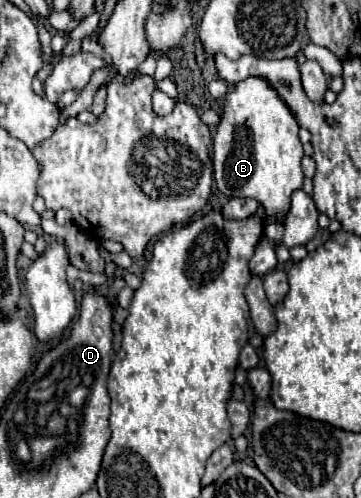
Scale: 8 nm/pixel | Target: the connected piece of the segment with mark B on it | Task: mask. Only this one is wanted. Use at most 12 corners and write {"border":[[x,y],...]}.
{"border":[[267,79],[225,97],[213,173],[265,219],[303,185],[299,123]]}

